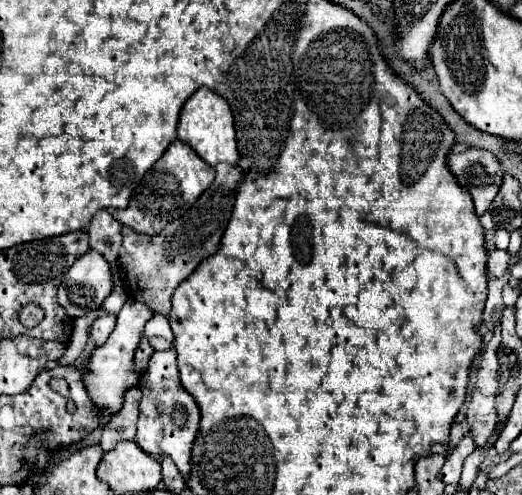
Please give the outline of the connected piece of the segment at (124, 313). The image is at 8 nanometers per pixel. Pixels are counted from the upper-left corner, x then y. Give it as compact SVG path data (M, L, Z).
M128 301L124 303L122 311L118 313L116 327L104 347L96 347L90 355L90 361L86 363L88 371L84 373L86 389L90 399L94 401L96 407L110 407L112 413L116 413L122 407L124 401L124 391L134 387L138 383L138 375L134 373L134 349L138 347L142 335L144 335L144 323L152 317L154 313L138 301Z

